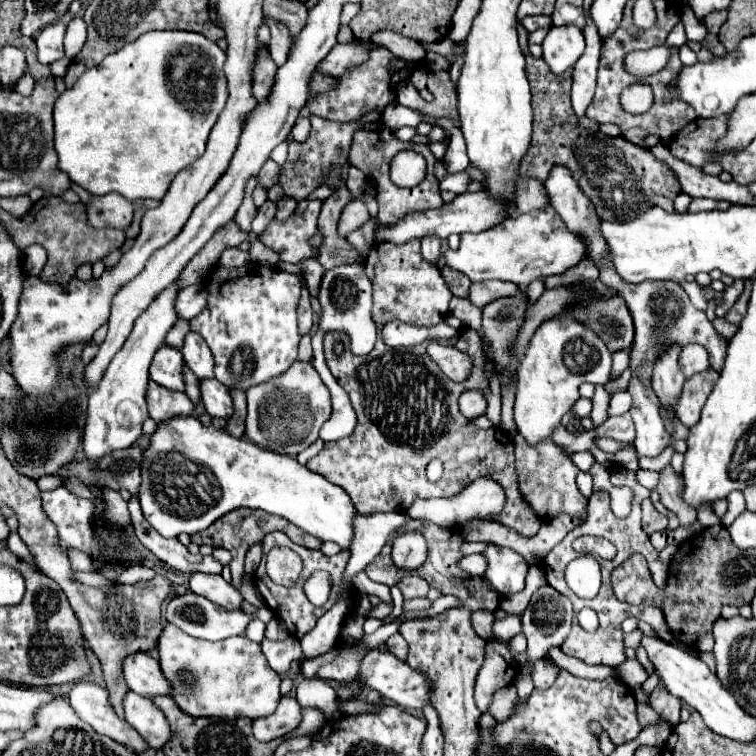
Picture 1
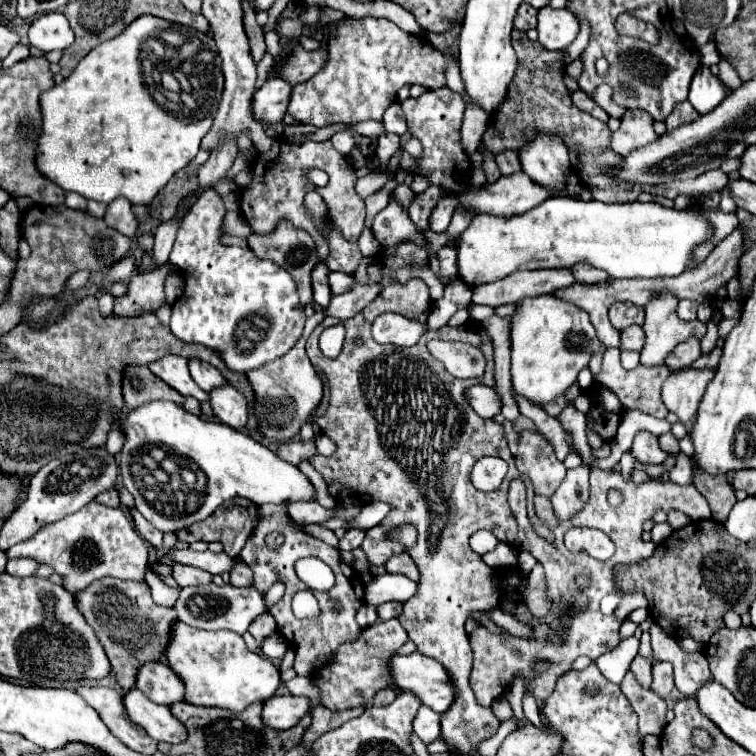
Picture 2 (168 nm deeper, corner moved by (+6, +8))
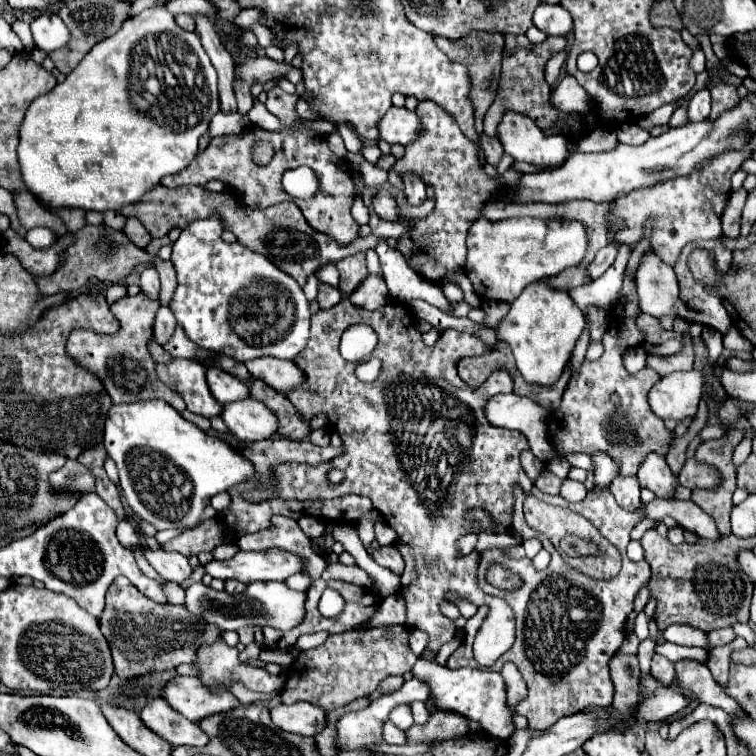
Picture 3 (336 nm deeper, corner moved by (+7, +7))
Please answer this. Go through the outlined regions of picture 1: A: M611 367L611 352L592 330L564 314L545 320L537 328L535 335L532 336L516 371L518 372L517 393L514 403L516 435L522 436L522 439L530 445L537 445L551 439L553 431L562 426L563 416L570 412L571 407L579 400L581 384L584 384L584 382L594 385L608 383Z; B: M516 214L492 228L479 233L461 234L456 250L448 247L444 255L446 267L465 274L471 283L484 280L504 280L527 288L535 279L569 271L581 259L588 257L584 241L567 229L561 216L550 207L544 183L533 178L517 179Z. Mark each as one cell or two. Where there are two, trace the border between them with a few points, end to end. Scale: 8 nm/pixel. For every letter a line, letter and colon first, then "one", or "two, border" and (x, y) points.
A: one
B: two, border (550, 207), (533, 210), (517, 213)

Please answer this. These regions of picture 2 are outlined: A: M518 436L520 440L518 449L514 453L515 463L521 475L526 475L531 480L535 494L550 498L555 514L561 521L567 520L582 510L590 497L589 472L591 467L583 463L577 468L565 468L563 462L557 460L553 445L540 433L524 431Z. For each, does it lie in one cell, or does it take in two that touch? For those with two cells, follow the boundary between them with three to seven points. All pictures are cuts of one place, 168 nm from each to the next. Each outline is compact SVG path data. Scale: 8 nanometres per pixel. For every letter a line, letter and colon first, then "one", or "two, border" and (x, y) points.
A: two, border (567, 468), (559, 484), (550, 499)

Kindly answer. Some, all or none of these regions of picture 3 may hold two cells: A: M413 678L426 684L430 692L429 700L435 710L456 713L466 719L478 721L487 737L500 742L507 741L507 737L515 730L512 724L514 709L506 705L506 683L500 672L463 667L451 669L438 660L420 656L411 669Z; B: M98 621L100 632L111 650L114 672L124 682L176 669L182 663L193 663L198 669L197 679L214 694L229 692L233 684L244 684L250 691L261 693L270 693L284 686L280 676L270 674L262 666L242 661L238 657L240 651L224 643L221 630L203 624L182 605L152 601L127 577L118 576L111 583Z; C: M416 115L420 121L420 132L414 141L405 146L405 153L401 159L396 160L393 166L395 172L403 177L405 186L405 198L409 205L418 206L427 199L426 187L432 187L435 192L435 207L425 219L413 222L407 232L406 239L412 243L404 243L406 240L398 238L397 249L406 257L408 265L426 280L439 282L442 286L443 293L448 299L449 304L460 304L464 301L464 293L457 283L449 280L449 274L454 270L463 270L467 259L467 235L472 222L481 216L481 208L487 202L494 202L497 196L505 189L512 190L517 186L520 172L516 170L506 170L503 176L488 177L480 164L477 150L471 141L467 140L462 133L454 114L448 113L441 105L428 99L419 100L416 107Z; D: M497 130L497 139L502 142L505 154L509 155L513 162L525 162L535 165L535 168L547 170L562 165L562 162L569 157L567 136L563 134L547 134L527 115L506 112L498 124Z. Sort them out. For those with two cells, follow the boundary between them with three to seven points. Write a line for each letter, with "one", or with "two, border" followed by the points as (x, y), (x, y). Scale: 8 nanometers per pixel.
A: one
B: two, border (220, 636), (210, 643), (201, 645), (196, 650), (193, 662)
C: two, border (402, 176), (405, 173), (414, 174), (426, 185)
D: one

